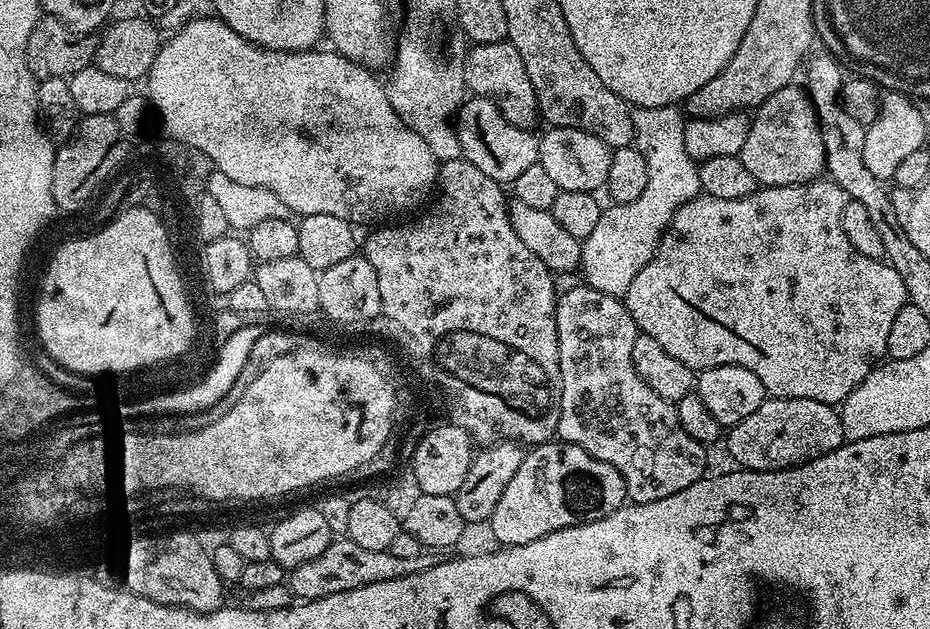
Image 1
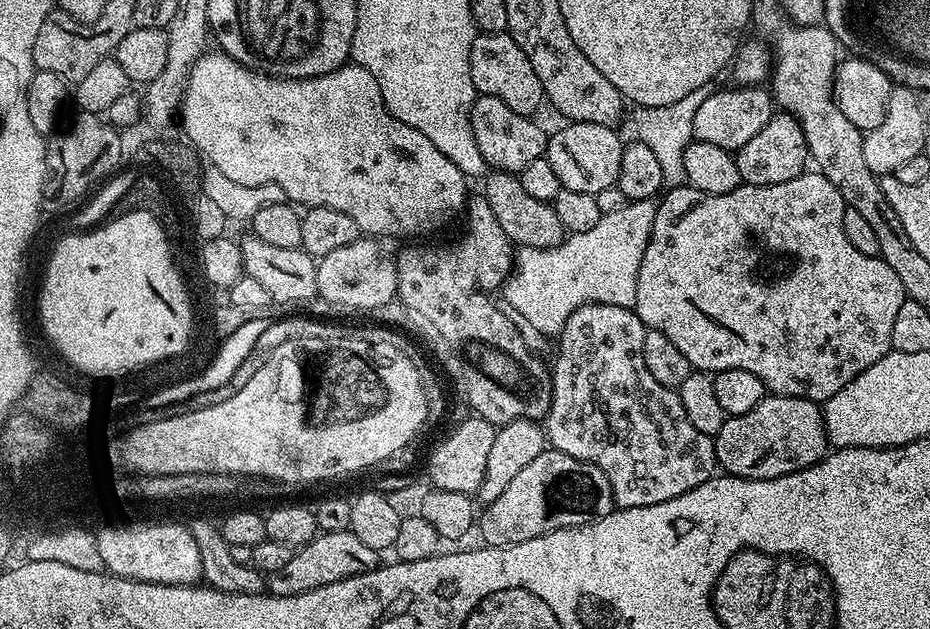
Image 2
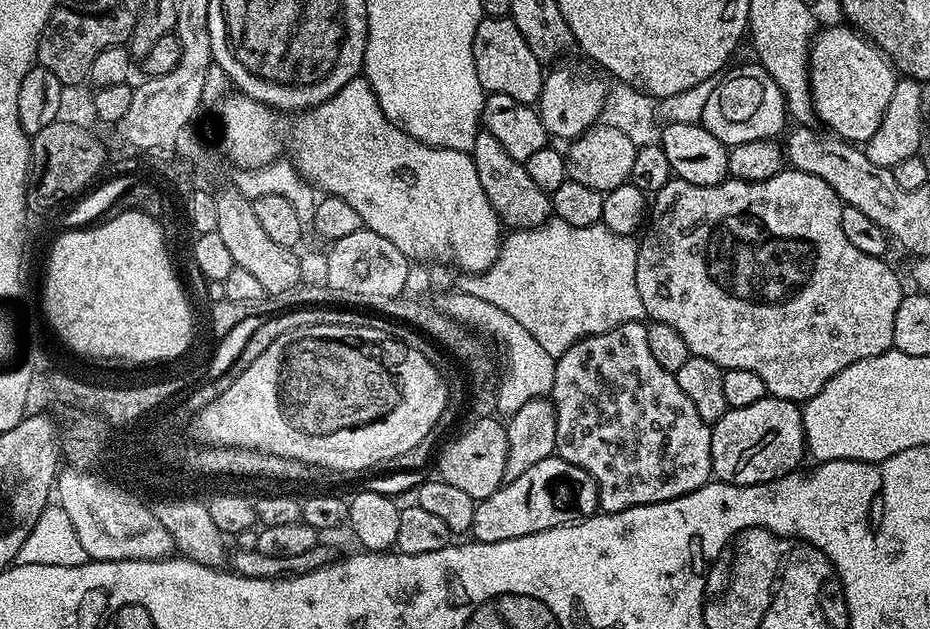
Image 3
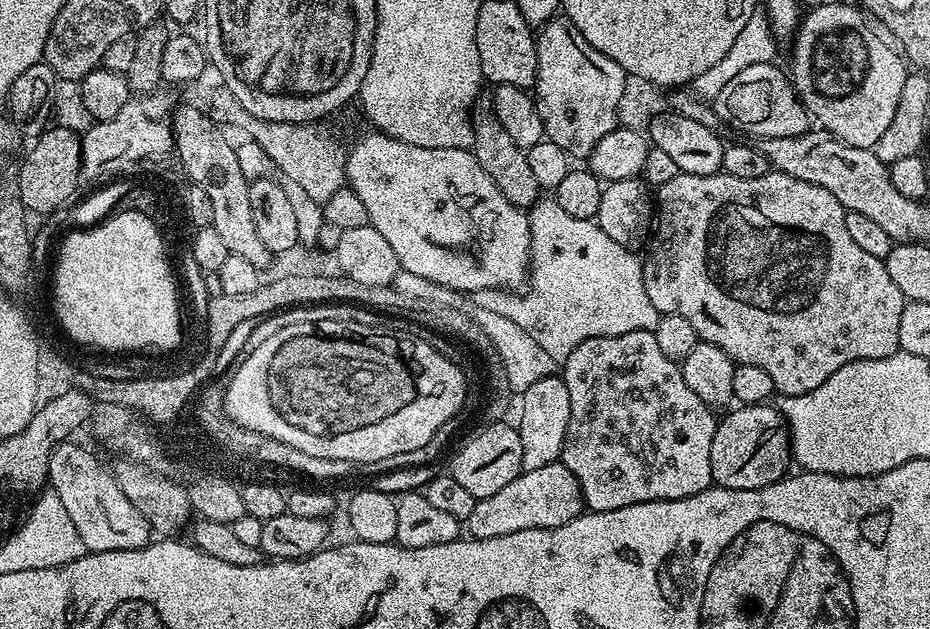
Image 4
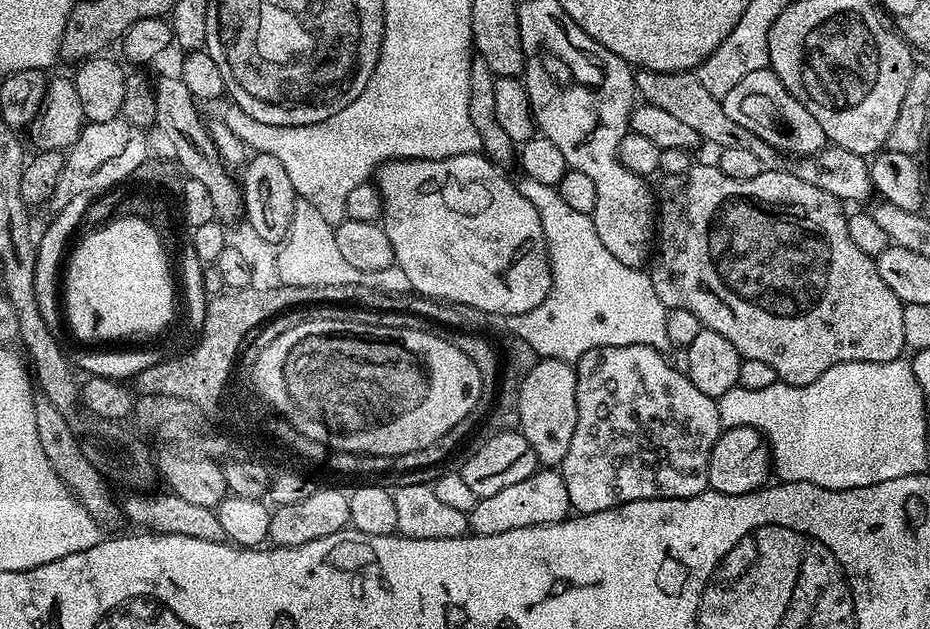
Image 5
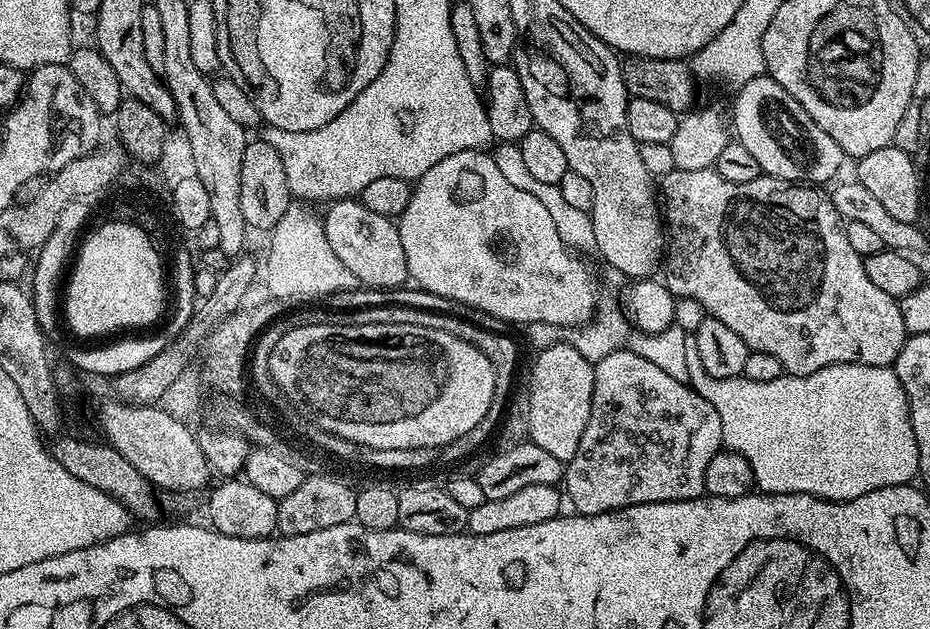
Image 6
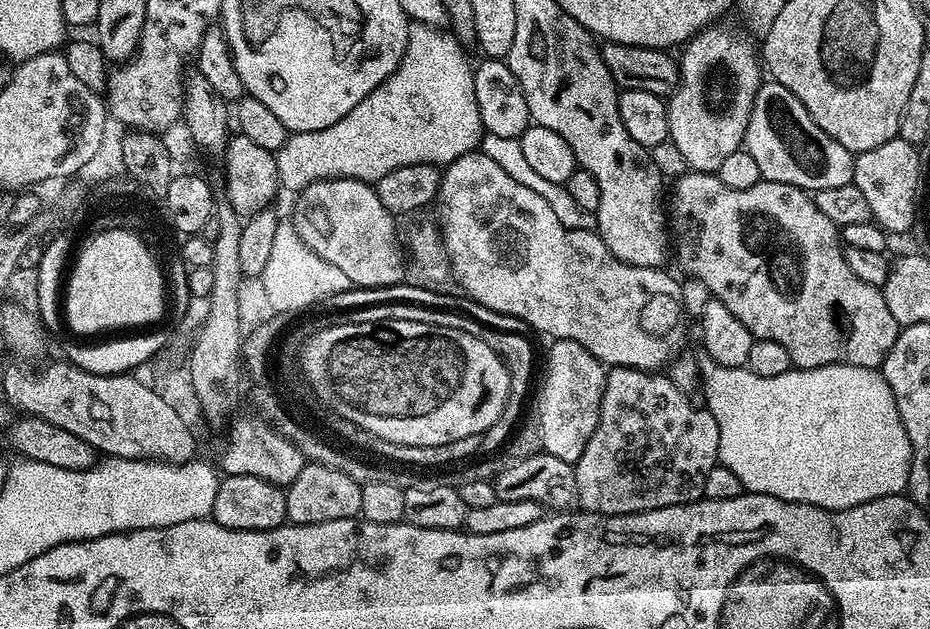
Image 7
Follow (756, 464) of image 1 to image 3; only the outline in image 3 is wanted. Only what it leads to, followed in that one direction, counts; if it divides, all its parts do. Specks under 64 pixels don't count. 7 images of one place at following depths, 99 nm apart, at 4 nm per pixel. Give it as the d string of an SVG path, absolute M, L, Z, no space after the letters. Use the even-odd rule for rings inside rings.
M766 395L750 406L729 408L711 429L712 476L719 483L765 484L797 471L805 463L804 414L797 401Z

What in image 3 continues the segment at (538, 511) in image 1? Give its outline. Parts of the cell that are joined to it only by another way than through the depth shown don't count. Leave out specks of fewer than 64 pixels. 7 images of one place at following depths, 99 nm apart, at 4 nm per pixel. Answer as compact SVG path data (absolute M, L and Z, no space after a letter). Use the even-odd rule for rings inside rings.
M553 454L530 466L526 474L501 484L494 494L490 494L490 498L479 501L474 510L470 536L473 541L482 544L506 542L510 538L574 524L577 520L595 516L599 506L598 486L594 478L590 478L586 470Z

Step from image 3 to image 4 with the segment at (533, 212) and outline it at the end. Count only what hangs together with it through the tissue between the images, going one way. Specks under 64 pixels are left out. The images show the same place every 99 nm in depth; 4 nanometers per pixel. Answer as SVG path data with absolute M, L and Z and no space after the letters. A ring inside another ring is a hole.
M484 94L477 99L471 118L472 146L470 150L478 158L478 166L482 166L486 174L490 174L490 182L494 182L494 186L502 192L506 202L510 202L515 208L521 210L531 209L532 205L541 199L542 189L530 171L527 151L519 148L510 138L510 134L506 134L502 122L498 122L498 114L492 105L491 95Z

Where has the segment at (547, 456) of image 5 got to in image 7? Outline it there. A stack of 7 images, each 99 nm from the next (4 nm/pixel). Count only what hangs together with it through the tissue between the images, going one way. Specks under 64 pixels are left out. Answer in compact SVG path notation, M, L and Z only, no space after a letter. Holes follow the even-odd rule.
M552 340L548 357L544 360L544 381L536 396L534 427L543 451L562 458L562 462L575 466L590 442L590 434L600 421L600 407L604 393L605 365L590 350L573 340Z

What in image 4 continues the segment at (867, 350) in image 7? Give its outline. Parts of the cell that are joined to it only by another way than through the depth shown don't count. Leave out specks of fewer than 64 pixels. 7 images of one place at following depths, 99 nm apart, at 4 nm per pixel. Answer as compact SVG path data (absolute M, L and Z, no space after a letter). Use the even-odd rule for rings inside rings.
M721 170L714 174L680 172L670 178L670 182L659 184L655 192L654 231L646 244L648 253L643 253L642 256L646 294L650 302L654 302L657 310L665 316L678 314L686 318L686 322L694 326L697 337L703 343L726 350L726 354L736 364L749 364L766 370L766 374L770 374L770 382L774 382L776 392L781 397L818 390L818 386L822 386L822 382L826 382L826 378L830 378L834 370L842 370L842 366L850 362L877 360L900 351L898 325L906 303L902 290L894 286L884 261L866 254L866 250L862 250L851 240L846 231L846 210L840 205L838 198L830 194L830 190L822 190L822 186L802 182L802 178L790 178L790 174L775 170L770 170L762 178L734 178Z

